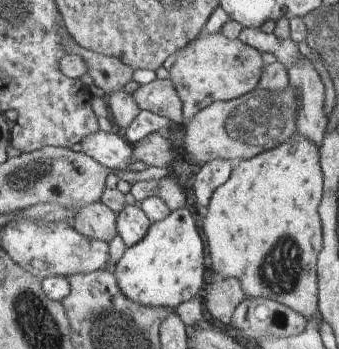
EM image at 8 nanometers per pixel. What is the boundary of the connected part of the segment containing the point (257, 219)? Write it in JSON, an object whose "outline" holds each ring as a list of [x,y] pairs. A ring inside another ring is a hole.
{"outline":[[[297,134],[293,140],[286,140],[283,144],[278,144],[275,148],[264,150],[251,158],[239,161],[236,167],[231,169],[228,179],[216,189],[211,197],[209,212],[202,220],[202,227],[206,237],[207,247],[211,258],[210,266],[215,278],[236,278],[242,285],[243,292],[248,298],[263,297],[270,298],[278,303],[288,306],[296,313],[300,314],[306,321],[316,315],[316,255],[321,250],[321,221],[318,221],[316,207],[319,207],[320,193],[323,188],[323,175],[318,167],[318,150],[316,144],[308,138]]]}

